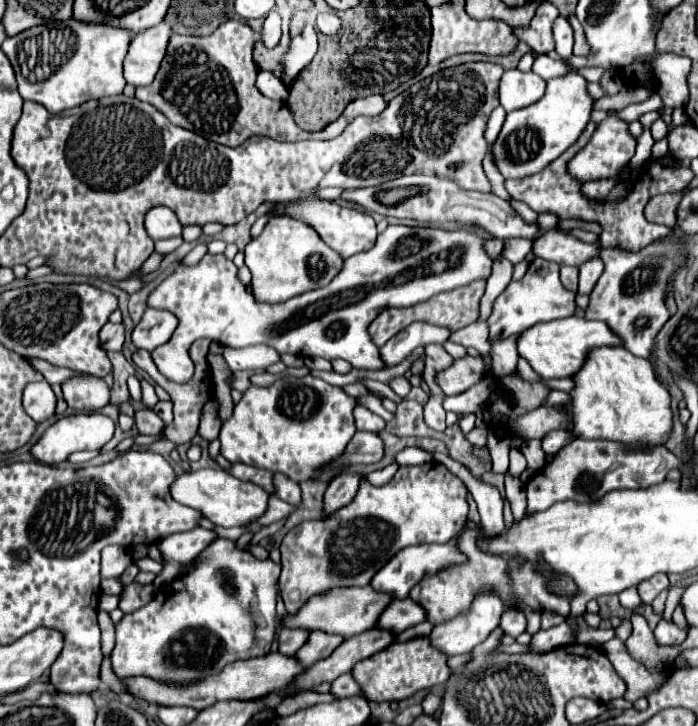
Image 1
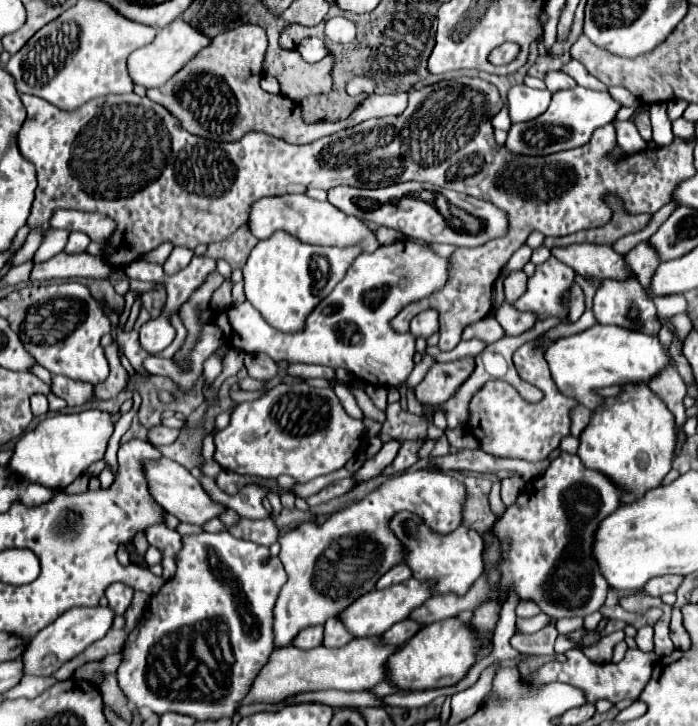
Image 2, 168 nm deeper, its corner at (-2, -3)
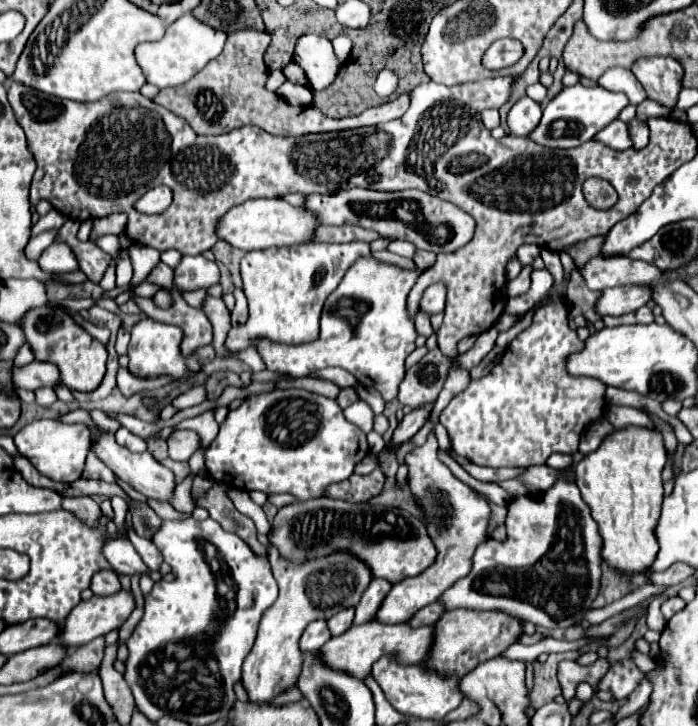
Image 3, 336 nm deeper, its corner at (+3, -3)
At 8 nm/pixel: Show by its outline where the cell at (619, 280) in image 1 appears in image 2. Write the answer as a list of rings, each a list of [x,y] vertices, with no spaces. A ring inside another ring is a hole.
[[[635,274],[629,278],[629,282],[613,282],[611,278],[607,278],[607,282],[601,282],[593,298],[593,314],[599,324],[617,324],[627,330],[641,330],[643,334],[659,334],[661,330],[657,310],[651,298],[645,294],[645,288],[637,282]]]

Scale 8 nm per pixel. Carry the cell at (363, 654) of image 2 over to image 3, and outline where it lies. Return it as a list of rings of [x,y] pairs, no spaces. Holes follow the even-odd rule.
[[[372,620],[372,622],[366,622],[362,626],[352,626],[344,634],[328,640],[320,648],[320,652],[322,652],[322,658],[324,658],[324,662],[328,666],[332,666],[336,670],[350,672],[350,674],[358,676],[360,680],[364,680],[364,676],[370,674],[372,664],[380,656],[396,652],[400,662],[416,664],[416,662],[422,662],[422,660],[428,658],[430,648],[432,648],[432,642],[434,642],[434,626],[412,628],[412,626],[406,626],[406,624],[382,624],[382,622]]]

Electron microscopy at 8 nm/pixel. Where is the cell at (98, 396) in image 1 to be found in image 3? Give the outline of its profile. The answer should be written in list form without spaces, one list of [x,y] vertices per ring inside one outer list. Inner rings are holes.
[[[32,360],[26,366],[12,366],[12,384],[16,388],[36,390],[40,386],[54,388],[60,382],[60,372],[52,362]]]

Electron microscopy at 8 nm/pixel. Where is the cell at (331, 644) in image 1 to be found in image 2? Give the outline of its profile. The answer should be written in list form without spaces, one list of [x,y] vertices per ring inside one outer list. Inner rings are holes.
[[[329,618],[325,622],[325,638],[323,638],[323,646],[329,648],[341,648],[345,646],[353,636],[345,630],[345,626],[337,620],[337,618]]]

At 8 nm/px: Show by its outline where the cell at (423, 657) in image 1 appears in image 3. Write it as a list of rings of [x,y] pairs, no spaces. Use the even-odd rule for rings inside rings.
[[[448,610],[436,622],[434,644],[430,650],[430,658],[426,660],[426,666],[432,670],[438,670],[440,674],[464,676],[472,672],[480,662],[486,662],[494,658],[496,654],[502,654],[522,634],[524,634],[522,620],[512,618],[510,614],[504,614],[498,610],[490,610],[490,612]]]

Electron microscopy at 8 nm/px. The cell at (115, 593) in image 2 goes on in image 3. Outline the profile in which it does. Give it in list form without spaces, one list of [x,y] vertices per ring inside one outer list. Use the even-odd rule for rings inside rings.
[[[100,570],[100,572],[96,572],[92,576],[90,590],[96,596],[110,596],[110,594],[118,592],[120,590],[120,582],[118,582],[116,572],[112,572],[112,570]]]

